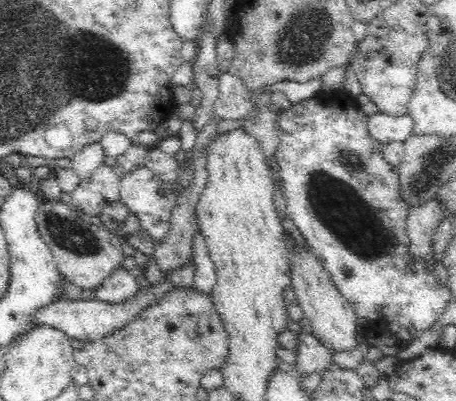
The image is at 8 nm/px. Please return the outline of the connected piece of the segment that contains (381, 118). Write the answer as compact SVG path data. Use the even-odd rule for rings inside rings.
M377 112L368 117L369 133L381 143L404 141L413 134L413 118L407 115L394 116L387 112Z

